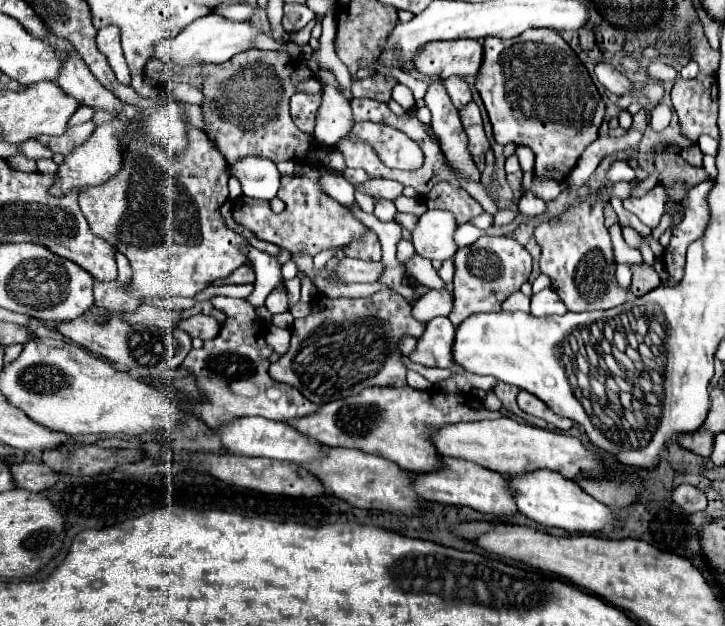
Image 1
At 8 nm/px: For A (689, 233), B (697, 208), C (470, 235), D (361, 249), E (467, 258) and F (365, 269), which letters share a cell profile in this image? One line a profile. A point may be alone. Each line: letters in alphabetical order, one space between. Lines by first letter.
A B
C
D
E
F

